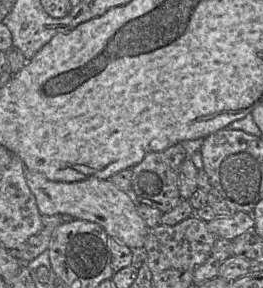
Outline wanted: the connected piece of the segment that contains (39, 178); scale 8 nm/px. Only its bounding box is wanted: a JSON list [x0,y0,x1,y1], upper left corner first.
[25,169,149,250]

